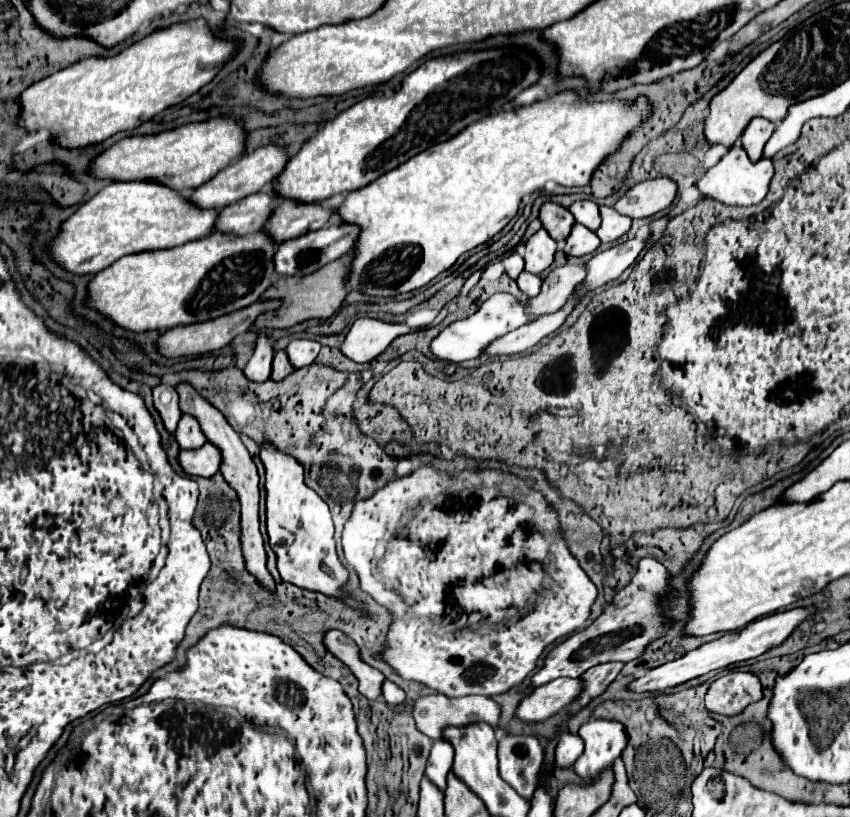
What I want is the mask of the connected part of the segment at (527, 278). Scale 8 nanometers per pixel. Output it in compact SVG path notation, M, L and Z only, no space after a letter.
M521 272L521 276L517 278L517 284L525 296L537 296L541 292L541 278L535 274Z

